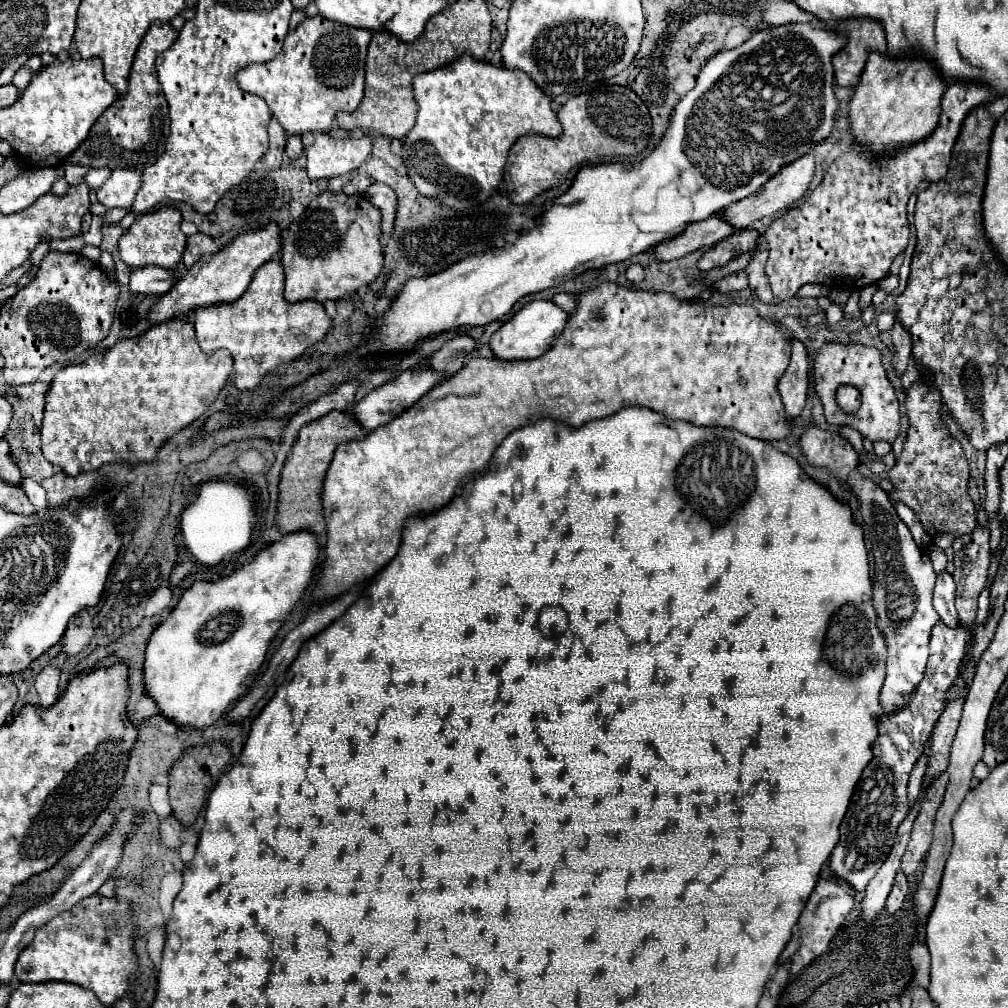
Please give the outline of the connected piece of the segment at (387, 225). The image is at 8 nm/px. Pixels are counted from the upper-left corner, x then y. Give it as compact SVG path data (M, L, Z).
M374 182L368 192L368 200L382 210L382 232L392 234L392 222L396 220L396 192L380 182Z

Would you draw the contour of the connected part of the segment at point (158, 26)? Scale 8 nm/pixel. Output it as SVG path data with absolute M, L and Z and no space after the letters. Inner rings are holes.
M154 22L146 38L142 38L138 52L132 62L130 78L128 78L128 92L116 100L92 126L88 138L66 158L66 162L76 162L88 168L126 168L142 172L146 166L154 164L164 150L166 138L170 134L168 124L168 106L160 92L154 60L162 50L168 50L178 32L168 22Z

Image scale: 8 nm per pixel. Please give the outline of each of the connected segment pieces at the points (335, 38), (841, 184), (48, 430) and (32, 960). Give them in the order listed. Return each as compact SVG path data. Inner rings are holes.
M322 16L306 18L292 30L282 50L266 64L248 64L238 72L242 90L266 100L286 134L328 132L338 110L354 112L364 94L364 58L372 32L330 22Z
M952 84L946 88L942 96L942 112L940 122L936 130L920 144L914 144L910 148L904 148L896 152L888 160L876 160L866 150L852 146L848 152L844 152L824 174L824 180L820 186L808 196L806 202L802 202L796 208L790 208L784 216L776 218L764 238L770 246L770 256L766 262L766 276L770 282L770 288L774 292L774 298L788 300L792 298L802 284L822 284L828 288L844 288L850 292L860 290L862 286L874 284L882 280L888 274L888 268L900 252L908 246L908 222L906 222L906 204L912 192L920 182L938 182L948 172L950 152L956 142L956 136L960 132L960 126L966 118L966 114L980 106L994 100L994 92L986 86L978 84Z
M184 318L150 326L144 334L114 344L104 354L96 354L78 366L56 372L46 394L46 410L42 422L42 452L48 462L60 466L68 476L98 470L104 464L152 462L160 446L178 430L198 420L206 408L218 398L232 374L232 356L224 350L204 354L198 348L196 332Z
M102 896L84 898L36 930L34 940L16 960L16 978L20 982L70 982L92 990L104 1006L112 1006L130 990L130 976L134 976L138 968L132 950L134 934L134 920L126 902Z

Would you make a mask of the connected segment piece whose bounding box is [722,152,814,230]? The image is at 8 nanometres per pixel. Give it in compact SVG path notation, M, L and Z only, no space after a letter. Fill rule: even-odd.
M808 152L804 158L798 158L796 162L790 162L788 166L782 166L780 168L780 174L776 174L776 178L770 178L756 194L750 194L748 198L742 198L740 202L734 202L732 206L724 208L722 210L724 212L724 218L734 228L742 230L742 228L750 226L752 222L756 222L756 220L760 220L764 216L772 216L772 214L780 212L780 210L788 208L796 200L800 200L806 194L812 178L814 178L814 152Z

